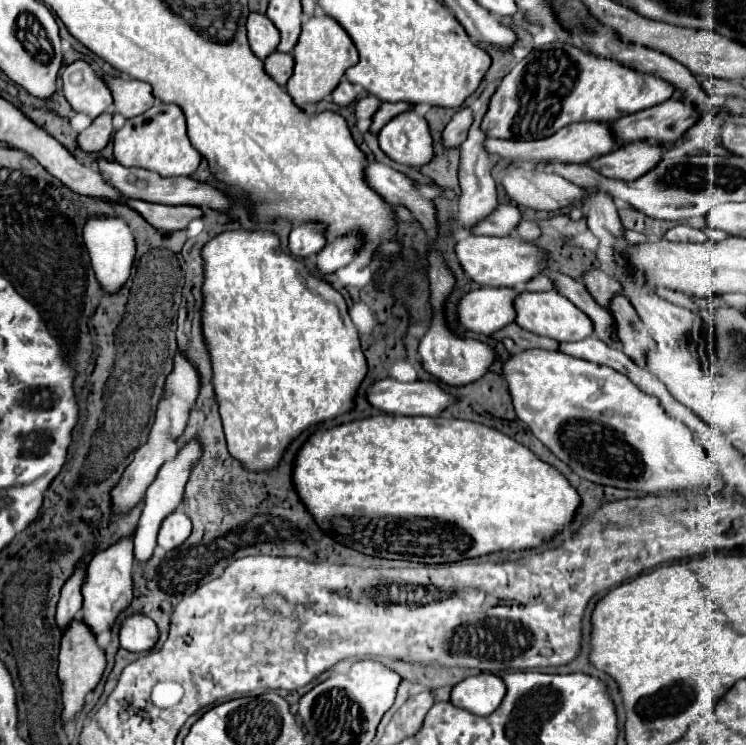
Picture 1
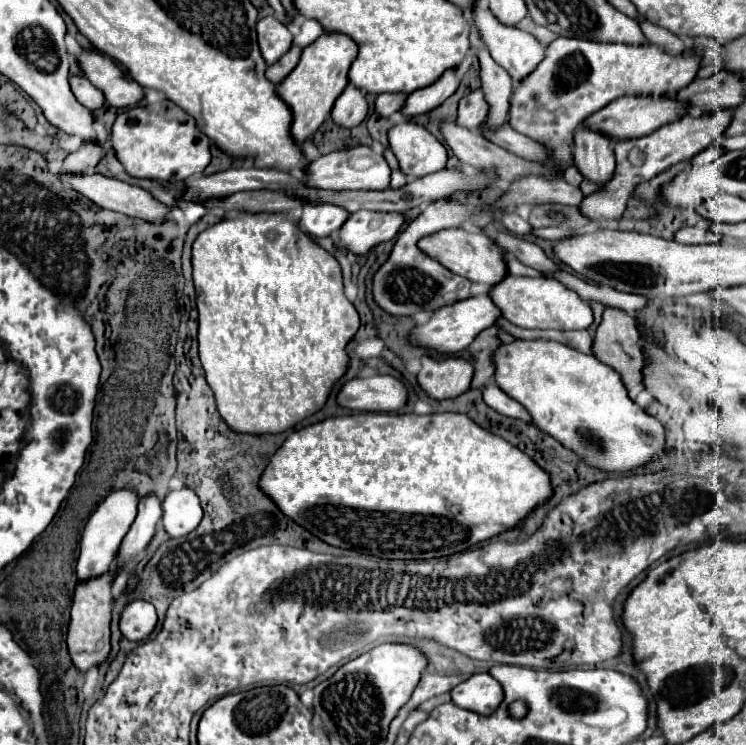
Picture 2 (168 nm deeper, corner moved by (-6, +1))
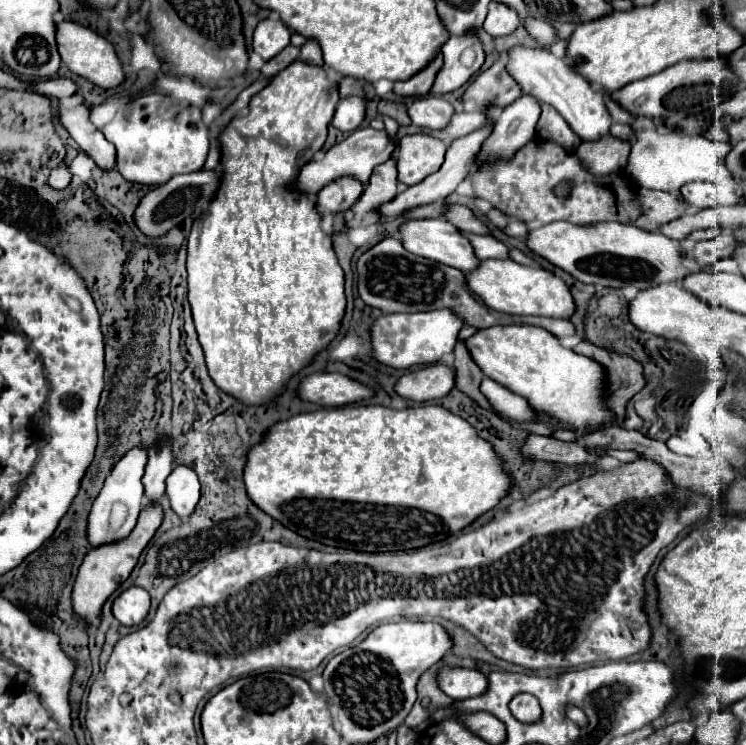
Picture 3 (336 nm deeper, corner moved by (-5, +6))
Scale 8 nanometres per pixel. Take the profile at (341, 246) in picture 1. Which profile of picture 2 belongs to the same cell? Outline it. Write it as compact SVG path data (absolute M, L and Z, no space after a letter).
M356 211L340 227L342 247L354 255L364 255L374 245L394 239L402 225L404 225L404 213Z

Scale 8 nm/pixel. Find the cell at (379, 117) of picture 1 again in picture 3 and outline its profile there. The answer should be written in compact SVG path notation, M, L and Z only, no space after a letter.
M467 34L467 38L451 36L441 52L443 66L435 76L431 94L447 94L461 88L485 62L485 54L473 34Z

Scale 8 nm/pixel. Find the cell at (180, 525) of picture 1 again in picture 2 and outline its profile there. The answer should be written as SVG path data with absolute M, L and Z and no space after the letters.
M190 487L170 491L162 501L164 529L172 539L184 537L202 521L202 507L196 493Z

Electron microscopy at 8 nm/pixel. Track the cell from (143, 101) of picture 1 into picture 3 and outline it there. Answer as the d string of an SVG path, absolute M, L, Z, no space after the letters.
M59 22L57 24L57 46L59 46L61 60L69 66L69 70L77 76L87 78L95 86L111 90L125 82L125 72L123 72L123 66L113 50L113 46L103 36L95 34L93 30L81 26L81 24L75 24L75 22Z

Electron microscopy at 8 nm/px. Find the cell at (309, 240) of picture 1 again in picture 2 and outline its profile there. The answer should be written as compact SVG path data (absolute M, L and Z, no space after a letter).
M330 203L304 205L300 225L314 237L330 237L344 225L344 219L348 219L348 215L348 211Z

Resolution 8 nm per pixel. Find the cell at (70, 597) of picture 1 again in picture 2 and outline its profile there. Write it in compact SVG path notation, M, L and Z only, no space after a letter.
M118 489L112 491L112 495L108 495L98 509L92 513L92 517L88 519L84 533L82 533L82 541L80 541L80 557L78 557L78 565L76 565L76 575L78 579L90 579L90 577L98 577L102 573L106 573L112 565L112 561L118 555L118 547L124 539L124 535L128 533L134 517L136 517L136 505L138 505L138 493L134 489Z

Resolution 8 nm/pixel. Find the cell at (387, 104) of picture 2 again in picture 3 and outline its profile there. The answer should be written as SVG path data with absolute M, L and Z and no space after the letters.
M439 54L435 58L435 62L431 62L431 66L427 66L427 70L415 74L415 78L409 78L407 82L395 82L393 92L397 96L425 96L425 94L429 94L431 84L435 80L435 74L439 72L439 68L443 64L441 60L443 60L443 56Z

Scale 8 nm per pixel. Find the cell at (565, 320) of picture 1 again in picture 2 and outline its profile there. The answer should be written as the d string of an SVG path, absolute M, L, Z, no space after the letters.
M512 277L502 279L488 291L502 317L512 325L524 329L558 329L558 331L574 331L588 329L592 325L592 309L584 303L572 289L566 289L562 283L550 277Z

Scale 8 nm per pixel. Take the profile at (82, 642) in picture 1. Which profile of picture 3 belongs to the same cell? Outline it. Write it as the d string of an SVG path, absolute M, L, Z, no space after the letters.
M147 506L147 508L141 512L137 526L133 528L133 532L129 534L127 540L117 542L115 546L99 546L99 550L89 550L89 552L87 552L87 556L85 556L81 568L79 568L79 574L77 574L77 578L75 578L75 586L73 586L73 594L71 594L73 612L75 612L87 626L93 624L93 618L101 618L105 600L129 578L131 570L135 568L135 564L137 564L137 560L139 560L139 554L141 554L143 548L149 544L149 540L153 538L155 530L159 528L161 518L163 518L163 512L161 512L159 506Z

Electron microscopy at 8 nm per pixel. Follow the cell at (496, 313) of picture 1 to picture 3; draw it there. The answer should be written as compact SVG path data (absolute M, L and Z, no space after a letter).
M439 308L431 312L417 312L417 314L385 314L379 320L375 320L371 328L373 356L379 362L393 368L435 364L445 354L453 352L463 326L465 326L463 318L457 316L451 308Z

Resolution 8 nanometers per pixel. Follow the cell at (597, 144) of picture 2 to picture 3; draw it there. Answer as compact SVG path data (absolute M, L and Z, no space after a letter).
M513 46L507 52L507 72L521 86L523 94L531 94L539 102L551 104L583 142L597 142L609 134L613 120L607 110L605 96L597 88L593 88L583 76L571 72L565 60L555 56L551 50Z

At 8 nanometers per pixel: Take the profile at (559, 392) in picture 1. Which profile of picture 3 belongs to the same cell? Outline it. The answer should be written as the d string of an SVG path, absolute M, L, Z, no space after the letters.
M493 326L479 330L467 340L467 348L485 376L527 398L533 410L557 418L575 432L589 432L617 422L607 406L607 398L611 396L607 370L593 358L561 346L557 336L539 326Z

